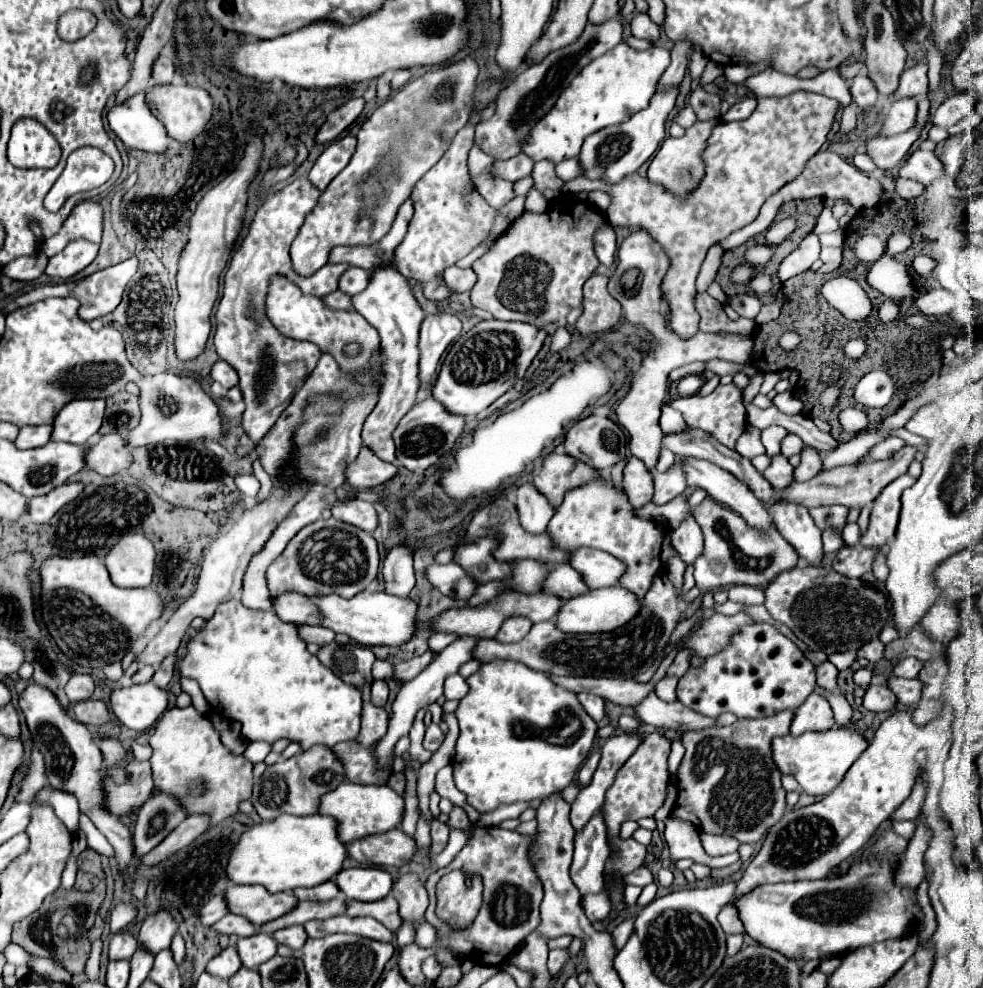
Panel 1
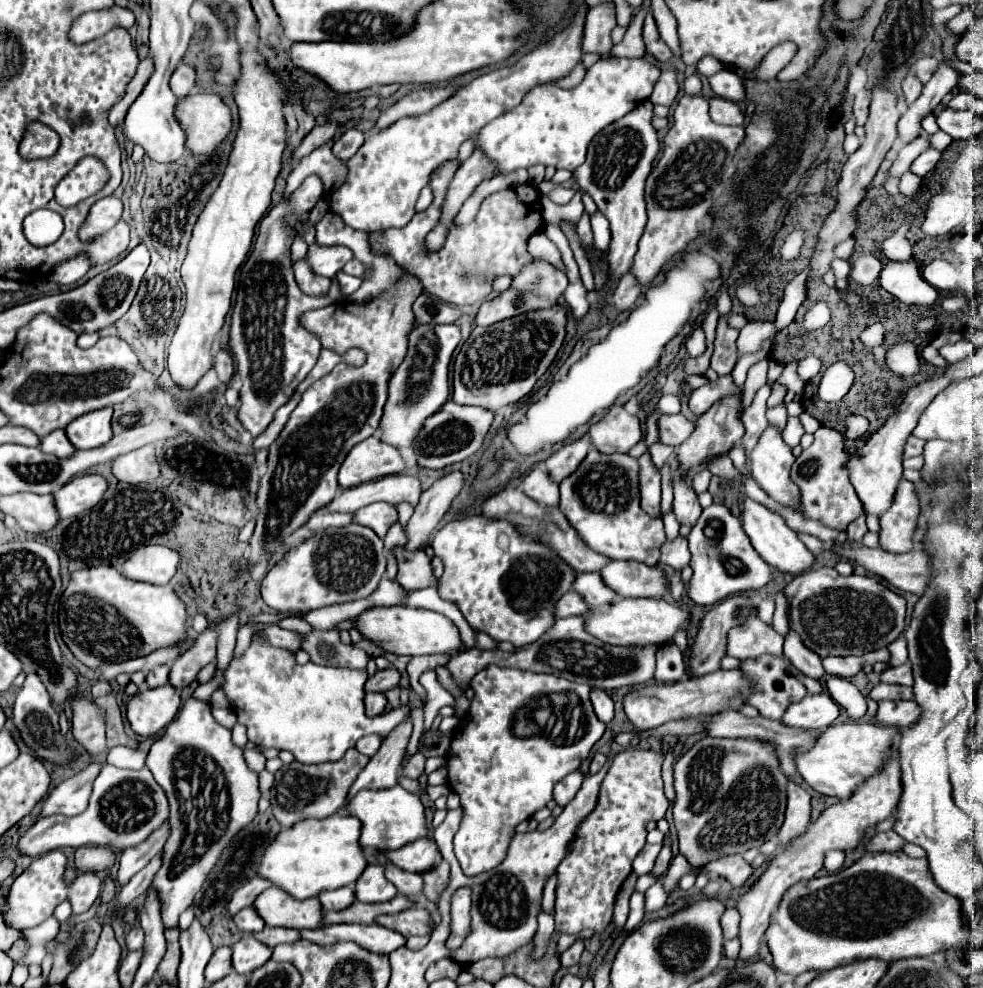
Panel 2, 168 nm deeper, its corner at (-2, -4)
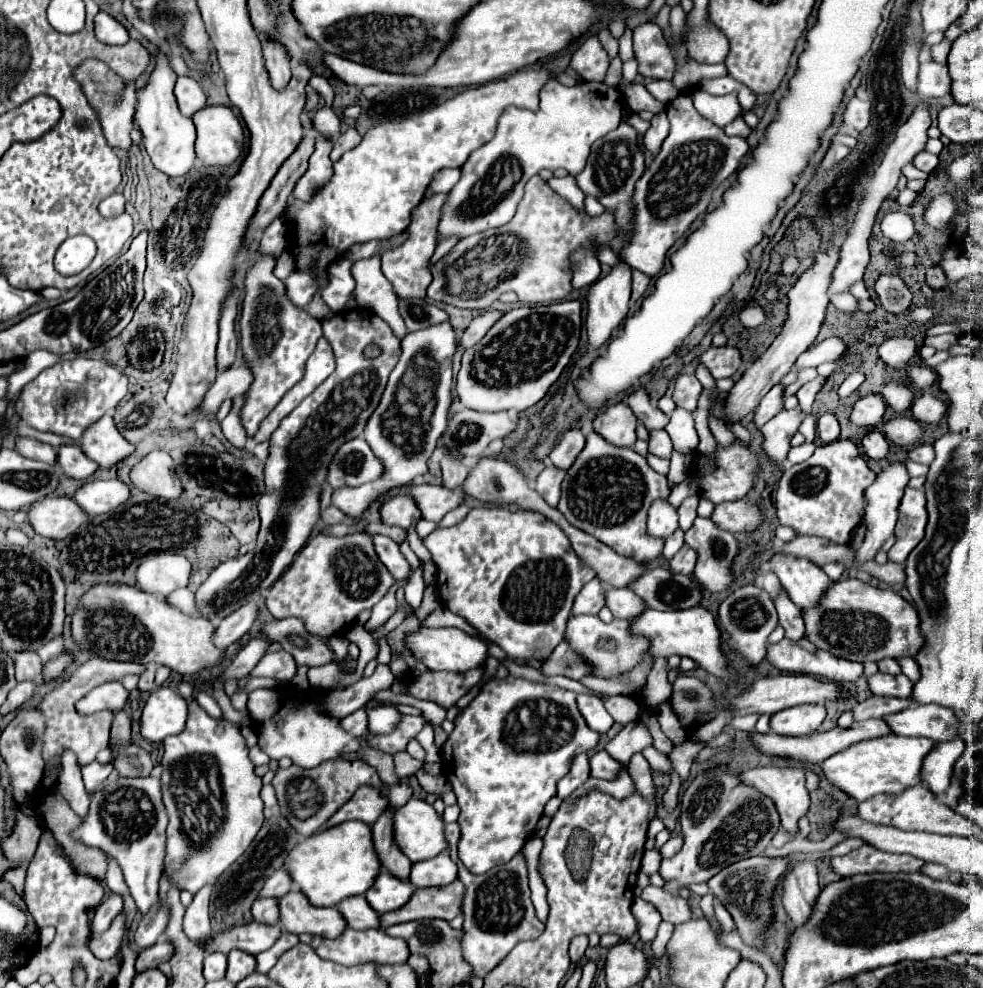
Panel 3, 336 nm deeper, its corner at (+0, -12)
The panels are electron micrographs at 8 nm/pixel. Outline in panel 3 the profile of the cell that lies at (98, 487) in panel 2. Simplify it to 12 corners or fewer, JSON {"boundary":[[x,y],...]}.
{"boundary":[[91,480],[73,500],[89,516],[115,510],[131,490],[119,480]]}

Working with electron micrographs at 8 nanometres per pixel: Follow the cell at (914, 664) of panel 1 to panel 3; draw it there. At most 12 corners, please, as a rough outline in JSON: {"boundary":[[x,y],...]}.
{"boundary":[[877,672],[867,678],[873,694],[907,698],[913,682]]}

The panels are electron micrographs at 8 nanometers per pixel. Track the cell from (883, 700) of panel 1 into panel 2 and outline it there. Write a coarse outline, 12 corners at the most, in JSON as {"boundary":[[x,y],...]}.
{"boundary":[[879,702],[877,722],[909,728],[919,720],[919,704]]}

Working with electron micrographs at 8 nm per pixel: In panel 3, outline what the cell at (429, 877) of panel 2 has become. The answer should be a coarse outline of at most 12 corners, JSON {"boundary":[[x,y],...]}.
{"boundary":[[463,884],[417,888],[379,928],[423,918],[453,920]]}

